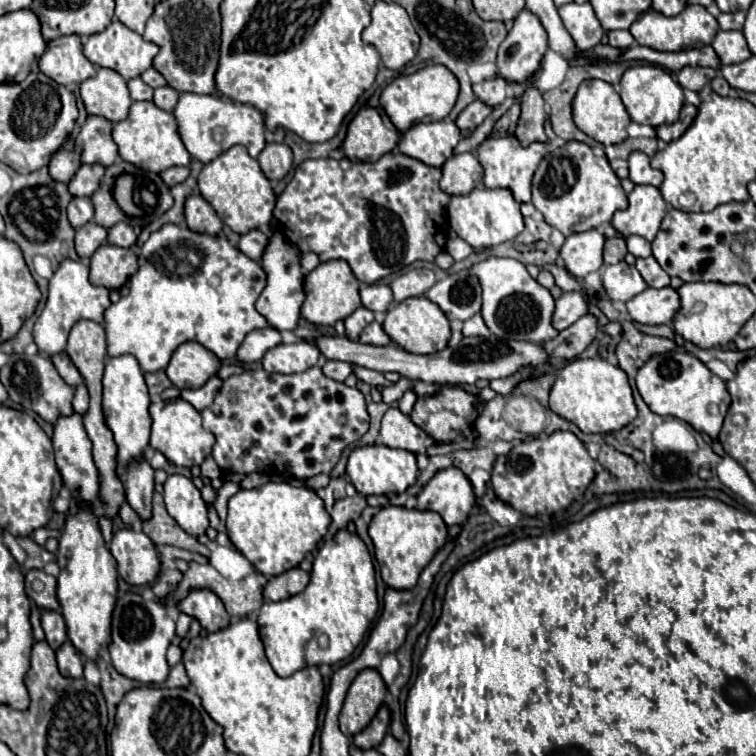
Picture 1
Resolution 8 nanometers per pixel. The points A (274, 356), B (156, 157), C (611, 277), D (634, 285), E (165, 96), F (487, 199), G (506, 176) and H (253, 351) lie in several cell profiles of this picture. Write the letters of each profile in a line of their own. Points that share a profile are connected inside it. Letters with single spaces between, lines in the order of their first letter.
A
B
C D
E
F
G
H

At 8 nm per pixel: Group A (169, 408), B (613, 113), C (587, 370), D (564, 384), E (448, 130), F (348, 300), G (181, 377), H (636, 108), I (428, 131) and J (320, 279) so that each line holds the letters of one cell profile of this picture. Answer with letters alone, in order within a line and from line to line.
A
B
C D
E I
F J
G
H

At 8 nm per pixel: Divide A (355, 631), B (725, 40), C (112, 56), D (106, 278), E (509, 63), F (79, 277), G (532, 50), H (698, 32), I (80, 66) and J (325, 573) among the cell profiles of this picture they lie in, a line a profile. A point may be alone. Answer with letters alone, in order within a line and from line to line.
A J
B
C
D
E G
F
H
I

